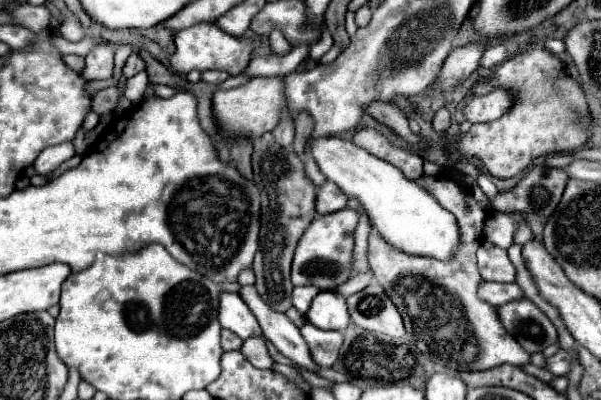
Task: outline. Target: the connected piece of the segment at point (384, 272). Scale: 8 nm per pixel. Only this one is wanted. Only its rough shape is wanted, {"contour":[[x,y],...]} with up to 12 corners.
{"contour":[[444,175],[418,179],[454,213],[456,259],[412,257],[370,231],[368,261],[426,361],[528,365],[478,299],[484,209]]}

